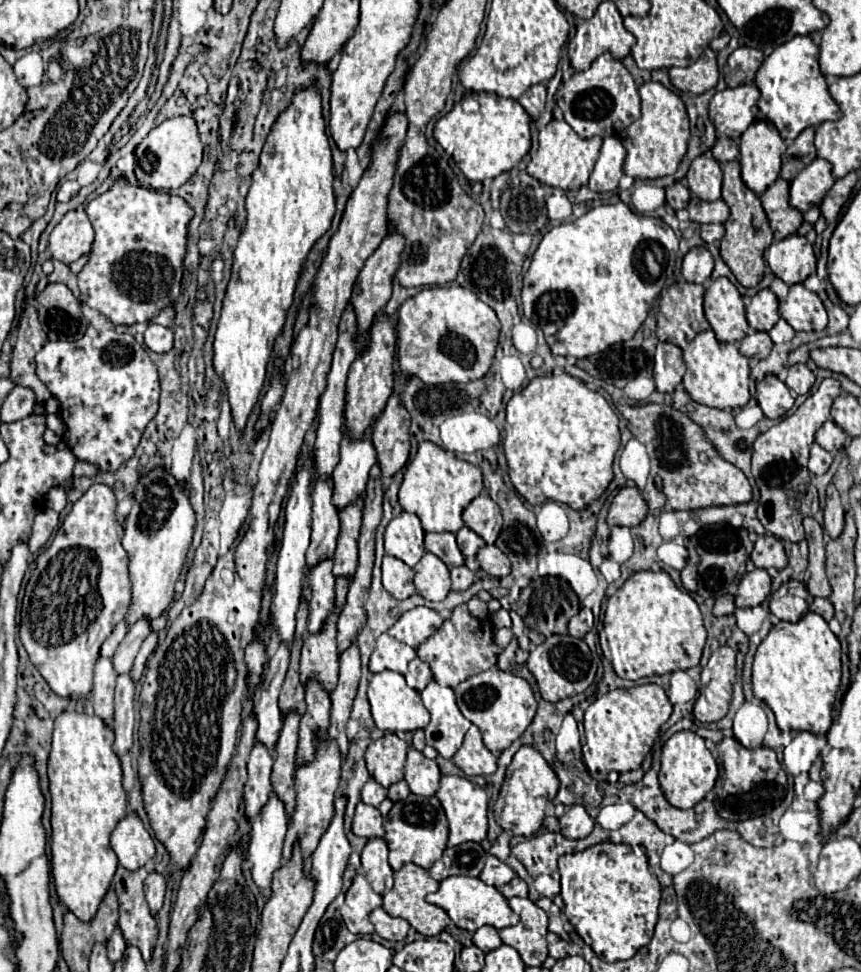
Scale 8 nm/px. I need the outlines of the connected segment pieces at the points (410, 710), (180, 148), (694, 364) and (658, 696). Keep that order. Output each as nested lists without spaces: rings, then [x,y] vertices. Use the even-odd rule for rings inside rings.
[[[395,671],[375,673],[373,679],[369,681],[367,695],[369,695],[369,703],[371,703],[373,721],[381,731],[393,731],[393,733],[417,731],[417,729],[427,727],[427,723],[429,723],[429,715],[421,703],[421,695],[405,683],[405,677],[401,673],[395,673]]]
[[[191,117],[167,119],[161,125],[157,125],[155,129],[151,129],[151,133],[137,145],[135,177],[141,185],[151,187],[155,191],[179,189],[197,171],[197,167],[201,163],[201,155],[203,155],[203,145],[199,141],[195,121]]]
[[[713,329],[701,331],[685,351],[687,373],[683,387],[693,401],[715,409],[737,409],[749,403],[749,363],[733,343],[721,343],[715,339]]]
[[[655,683],[635,685],[631,689],[613,689],[591,703],[584,713],[583,760],[590,776],[602,781],[611,771],[639,769],[643,757],[651,751],[659,727],[671,717],[671,701],[663,687]]]

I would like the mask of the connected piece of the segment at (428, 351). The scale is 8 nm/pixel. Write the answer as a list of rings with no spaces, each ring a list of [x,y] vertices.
[[[431,287],[401,303],[395,311],[397,359],[401,371],[417,375],[429,385],[467,383],[481,379],[493,361],[499,319],[473,291],[465,287]]]

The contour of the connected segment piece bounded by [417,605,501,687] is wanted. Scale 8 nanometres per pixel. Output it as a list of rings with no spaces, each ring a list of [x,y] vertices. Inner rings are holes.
[[[467,605],[455,607],[453,615],[443,623],[443,627],[439,627],[431,639],[417,647],[417,657],[431,667],[435,681],[445,687],[457,687],[461,681],[495,667],[499,653],[501,649],[493,643],[491,623],[475,619],[467,611]]]

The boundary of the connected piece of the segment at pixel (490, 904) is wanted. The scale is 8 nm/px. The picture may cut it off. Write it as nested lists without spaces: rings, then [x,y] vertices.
[[[459,875],[459,877],[443,879],[441,887],[435,893],[431,893],[427,897],[427,901],[437,905],[437,907],[441,907],[459,929],[467,929],[469,933],[475,933],[483,925],[491,925],[495,929],[503,929],[503,927],[511,927],[511,925],[519,923],[519,915],[511,911],[511,907],[507,905],[507,899],[495,887],[485,885],[477,877]]]

